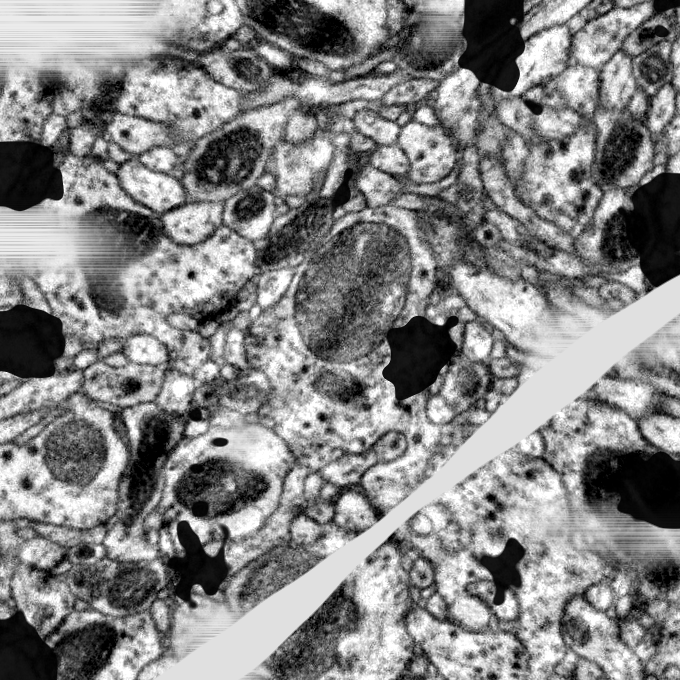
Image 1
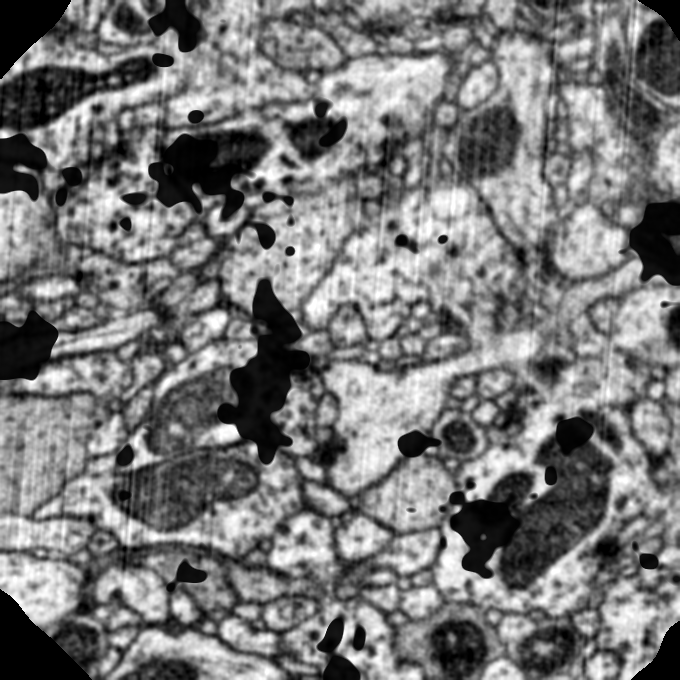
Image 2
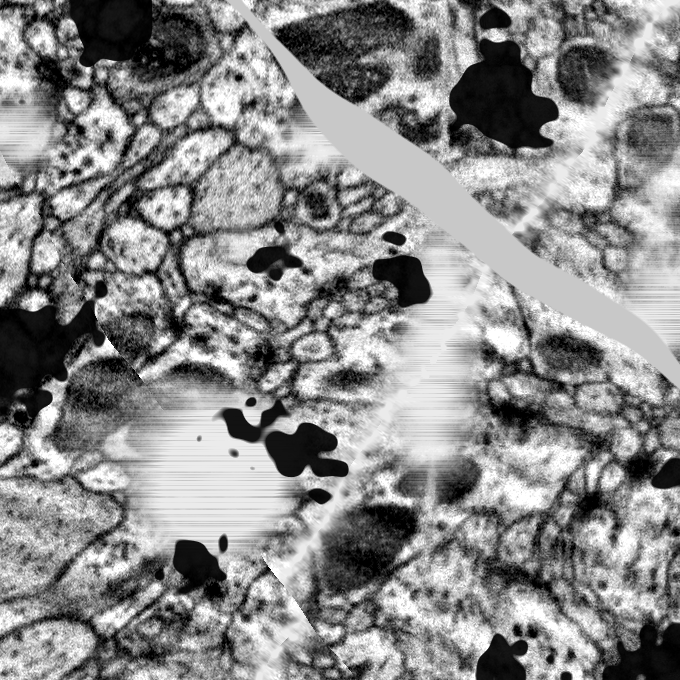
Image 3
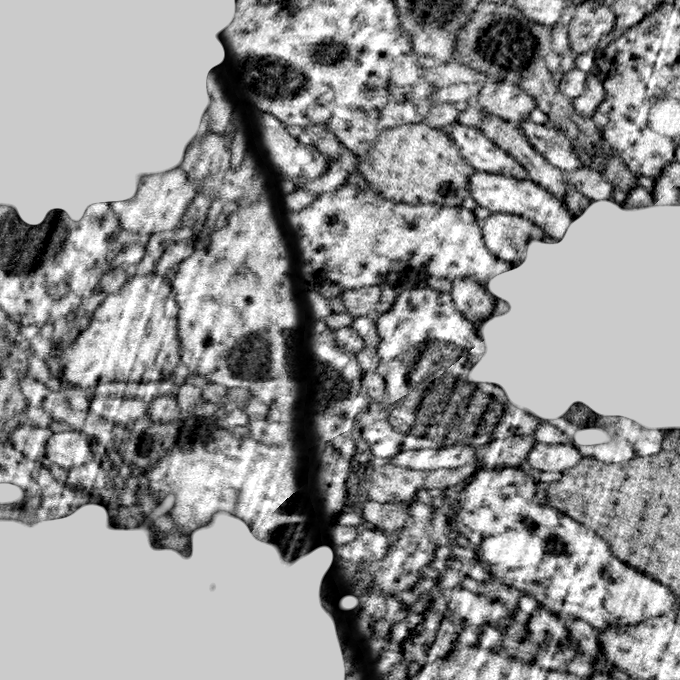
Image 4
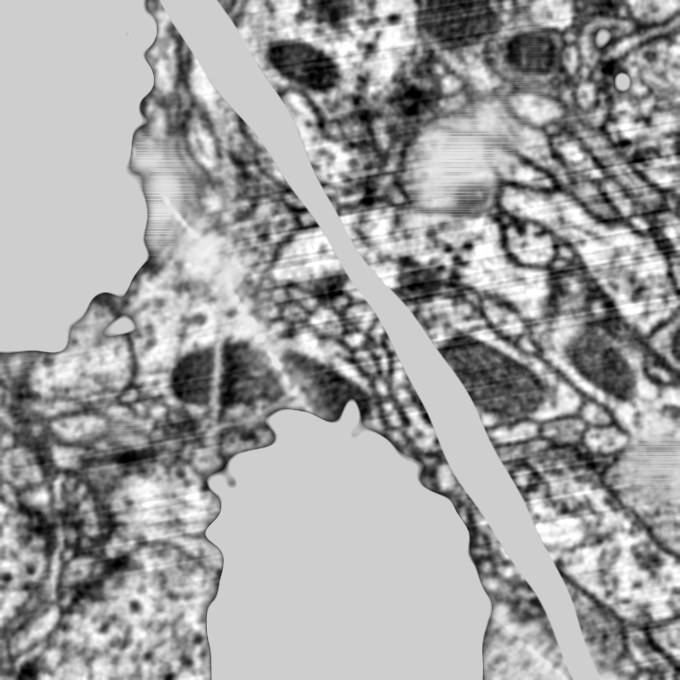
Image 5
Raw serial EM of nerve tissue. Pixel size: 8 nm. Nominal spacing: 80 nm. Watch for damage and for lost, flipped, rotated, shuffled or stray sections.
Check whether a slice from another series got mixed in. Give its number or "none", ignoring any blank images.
1

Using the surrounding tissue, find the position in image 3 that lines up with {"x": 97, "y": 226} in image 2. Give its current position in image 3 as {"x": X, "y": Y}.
{"x": 254, "y": 631}

